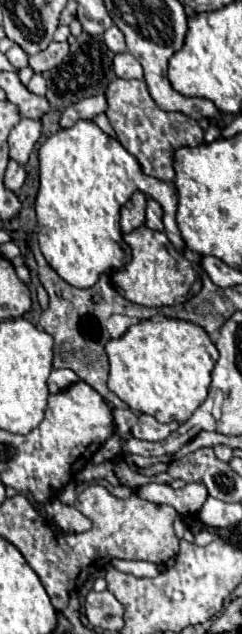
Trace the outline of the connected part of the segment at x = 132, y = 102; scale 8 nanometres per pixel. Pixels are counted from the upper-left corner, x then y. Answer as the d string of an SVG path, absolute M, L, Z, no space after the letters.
M117 78L109 84L105 94L109 102L107 118L117 132L117 140L123 144L123 148L139 160L145 174L173 182L173 150L177 150L177 146L197 146L197 142L203 142L203 130L199 122L179 112L163 112L153 102L143 80Z

